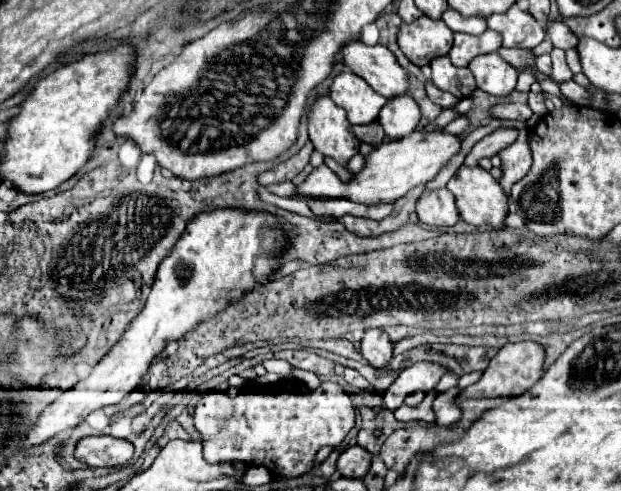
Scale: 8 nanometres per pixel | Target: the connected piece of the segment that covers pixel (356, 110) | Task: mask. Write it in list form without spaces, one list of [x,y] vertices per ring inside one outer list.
[[[344,71],[334,77],[330,87],[332,101],[348,113],[352,125],[364,125],[378,119],[386,99],[378,95],[362,77],[352,71]]]

